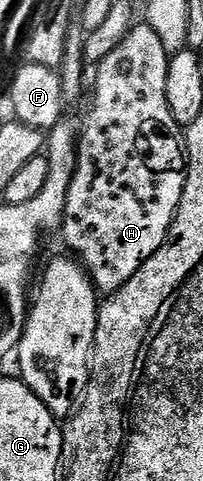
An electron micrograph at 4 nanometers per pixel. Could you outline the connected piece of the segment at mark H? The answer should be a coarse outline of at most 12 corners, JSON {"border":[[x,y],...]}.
{"border":[[169,53],[94,69],[61,235],[103,294],[167,243],[187,181]]}

